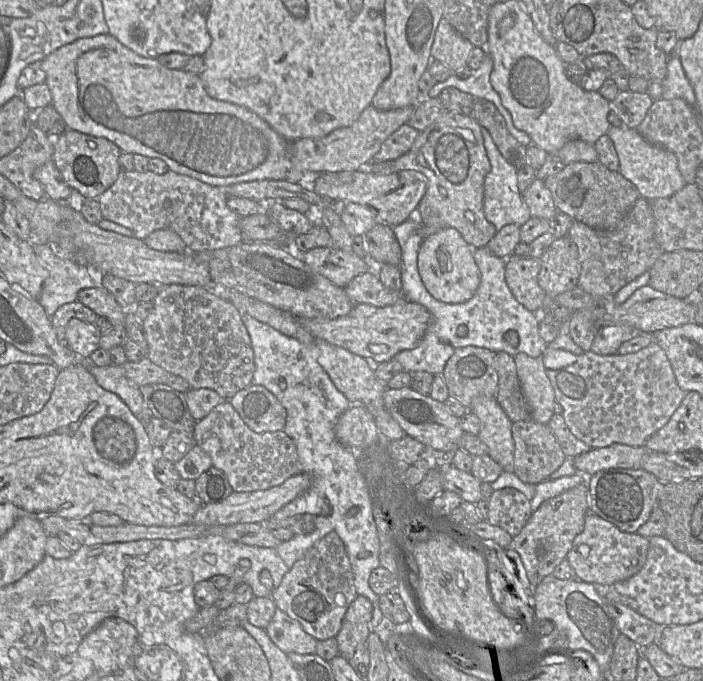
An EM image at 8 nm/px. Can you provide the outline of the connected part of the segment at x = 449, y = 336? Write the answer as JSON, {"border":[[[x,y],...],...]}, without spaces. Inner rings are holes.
{"border":[[[414,217],[394,226],[393,232],[402,252],[400,270],[403,297],[422,305],[431,314],[430,325],[419,345],[392,358],[402,365],[404,371],[442,375],[447,361],[454,352],[467,346],[486,348],[495,353],[506,352],[513,357],[519,353],[525,353],[532,358],[543,356],[547,344],[539,334],[540,314],[526,309],[511,293],[505,278],[506,259],[494,255],[487,247],[473,249],[474,259],[480,271],[480,285],[467,302],[448,304],[436,300],[427,291],[420,277],[417,258],[424,237],[419,221]],[[461,325],[468,328],[465,337],[457,335],[457,329]]]}

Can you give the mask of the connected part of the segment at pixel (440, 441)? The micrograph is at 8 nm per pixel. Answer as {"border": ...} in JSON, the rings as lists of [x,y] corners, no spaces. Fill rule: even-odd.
{"border":[[[388,388],[384,393],[383,401],[385,408],[407,435],[432,450],[456,451],[458,449],[458,441],[465,432],[461,428],[460,419],[451,413],[445,403],[421,395],[412,388]]]}

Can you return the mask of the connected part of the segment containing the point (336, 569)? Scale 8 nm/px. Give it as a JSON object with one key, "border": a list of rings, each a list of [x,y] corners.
{"border":[[[331,532],[319,540],[284,575],[271,598],[277,608],[300,623],[317,640],[336,637],[343,617],[358,596],[349,557],[339,536]]]}

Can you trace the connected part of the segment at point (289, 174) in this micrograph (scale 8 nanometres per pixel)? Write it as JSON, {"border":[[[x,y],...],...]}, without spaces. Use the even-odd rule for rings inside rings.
{"border":[[[109,33],[80,38],[63,45],[45,57],[42,60],[42,66],[46,73],[46,83],[52,95],[51,104],[62,116],[67,127],[91,136],[104,137],[115,143],[122,152],[141,154],[148,158],[160,158],[166,162],[169,170],[217,187],[263,179],[287,180],[289,182],[306,182],[313,179],[313,175],[293,169],[290,153],[291,143],[282,138],[257,114],[243,106],[210,97],[198,74],[187,72],[183,69],[169,69],[163,66],[156,58],[148,58],[137,54]]]}

